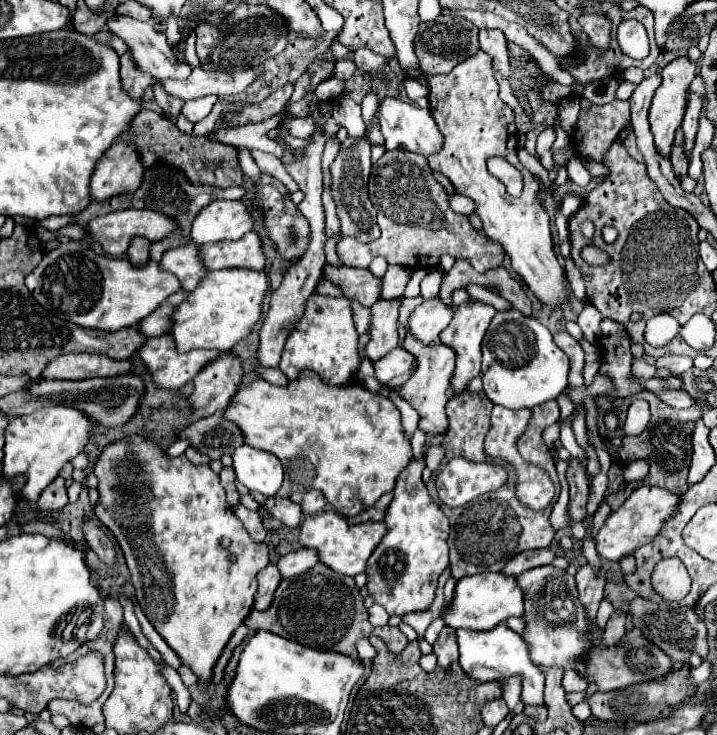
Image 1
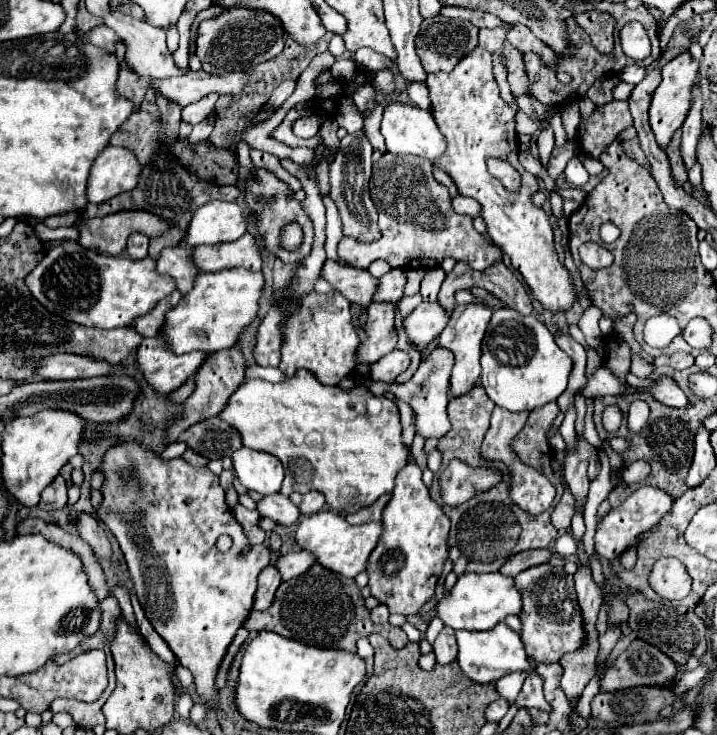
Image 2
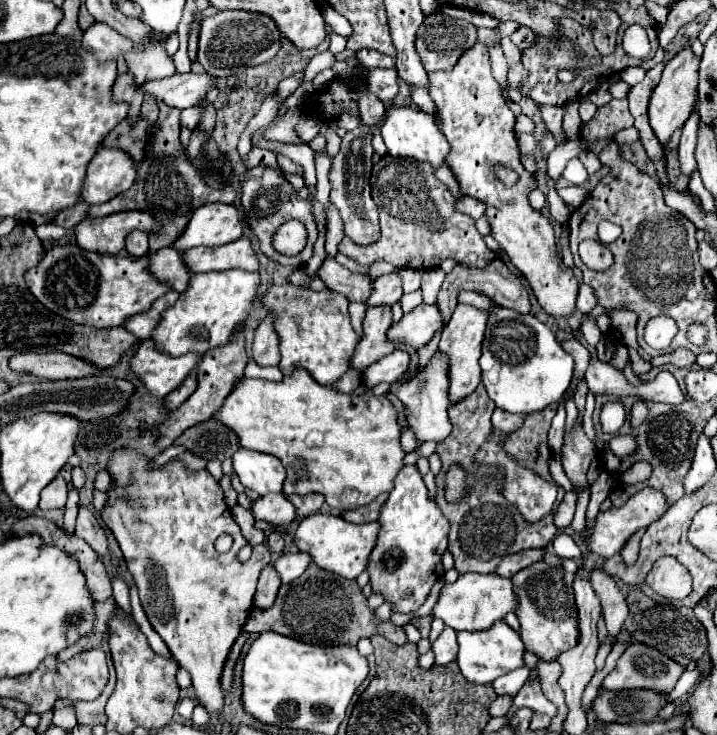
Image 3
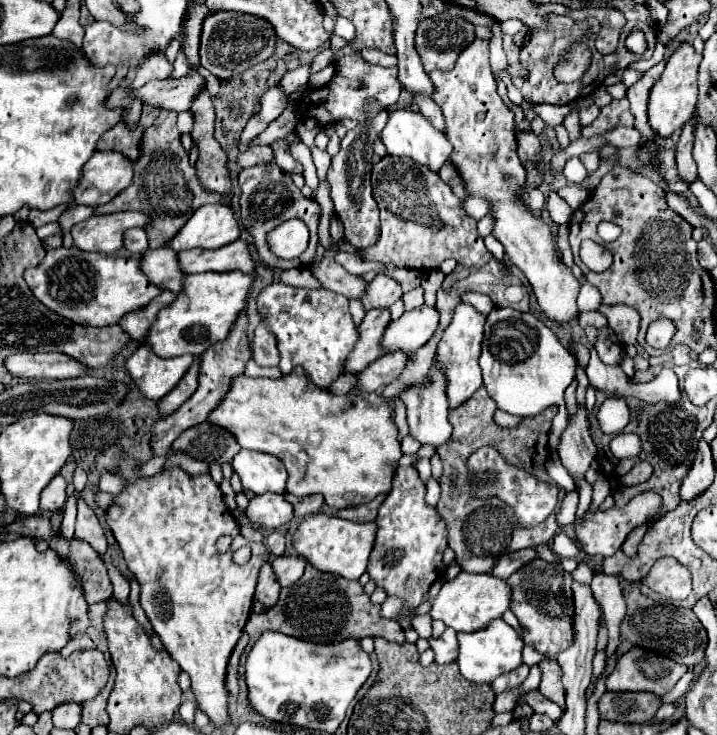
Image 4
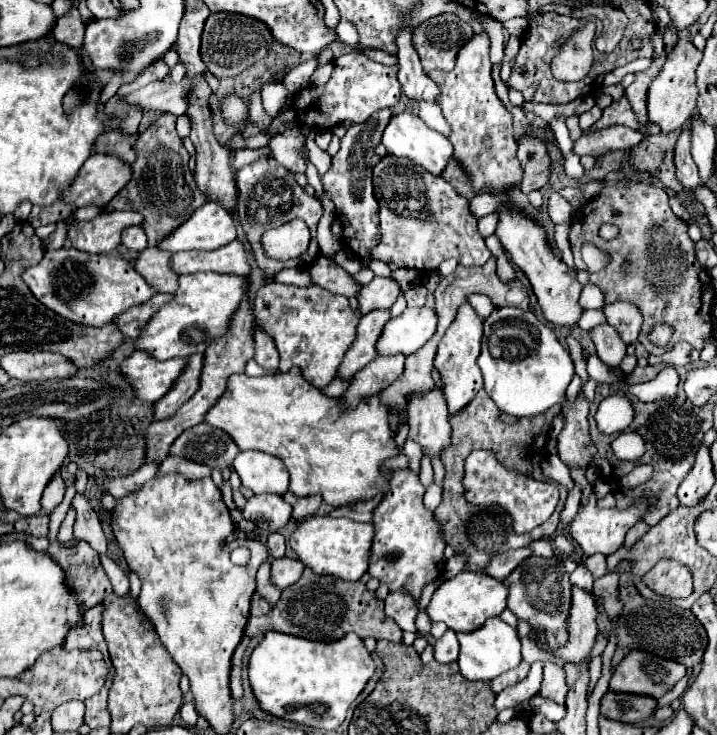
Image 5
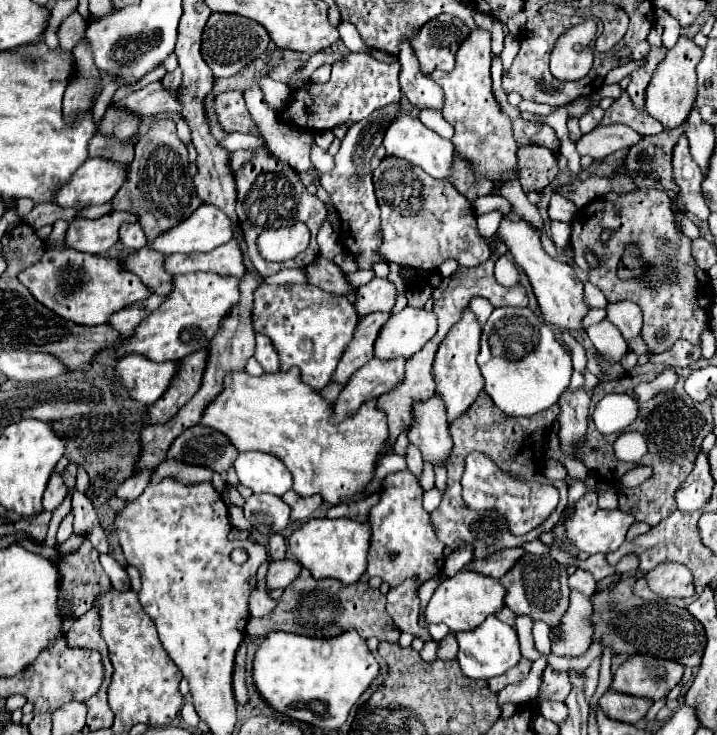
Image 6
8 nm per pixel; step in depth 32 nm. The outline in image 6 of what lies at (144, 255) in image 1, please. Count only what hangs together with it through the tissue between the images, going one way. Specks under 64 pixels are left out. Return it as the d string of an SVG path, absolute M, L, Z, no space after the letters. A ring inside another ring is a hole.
M138 222L120 226L120 240L130 250L140 250L146 246L146 236L144 236L144 230L140 228Z

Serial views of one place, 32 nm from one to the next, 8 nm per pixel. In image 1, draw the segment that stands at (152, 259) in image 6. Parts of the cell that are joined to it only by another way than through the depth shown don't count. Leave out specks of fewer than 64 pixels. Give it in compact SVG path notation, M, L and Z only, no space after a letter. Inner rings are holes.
M194 244L178 246L174 250L164 252L160 260L160 268L164 272L174 274L180 280L182 290L186 292L192 292L192 288L206 276L206 268L202 268L200 260L196 258L198 248L200 246L194 246Z

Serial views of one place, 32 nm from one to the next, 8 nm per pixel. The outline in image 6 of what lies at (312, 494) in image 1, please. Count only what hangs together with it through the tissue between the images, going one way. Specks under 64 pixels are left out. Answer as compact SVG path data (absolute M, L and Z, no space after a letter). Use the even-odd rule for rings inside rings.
M288 490L282 500L292 508L290 520L292 522L308 522L312 518L312 512L316 512L322 506L322 496L319 494L302 498L294 490Z

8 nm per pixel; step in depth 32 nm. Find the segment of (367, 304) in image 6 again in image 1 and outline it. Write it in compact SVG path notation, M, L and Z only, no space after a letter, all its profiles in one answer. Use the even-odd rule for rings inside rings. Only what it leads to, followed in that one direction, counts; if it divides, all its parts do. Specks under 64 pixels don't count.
M388 266L388 272L382 278L382 288L380 288L380 300L394 300L404 294L404 288L410 280L410 270L400 268L400 266Z

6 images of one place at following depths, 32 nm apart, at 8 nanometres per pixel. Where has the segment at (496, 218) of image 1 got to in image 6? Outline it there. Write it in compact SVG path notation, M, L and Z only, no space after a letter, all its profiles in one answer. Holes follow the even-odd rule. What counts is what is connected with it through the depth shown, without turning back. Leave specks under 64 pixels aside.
M476 28L468 34L468 38L460 44L456 52L456 66L452 72L436 70L430 78L444 88L446 104L442 108L442 116L456 130L452 144L456 154L468 158L478 168L478 178L490 178L500 186L500 180L518 176L518 160L516 160L516 142L512 138L512 124L504 116L492 94L490 80L490 32ZM504 216L502 224L498 228L498 236L504 240L504 244L508 244L508 250L512 254L514 262L530 278L530 284L532 284L534 296L538 300L540 312L544 316L544 322L566 328L566 330L584 330L582 320L588 314L590 306L584 302L584 284L576 278L574 268L550 258L540 246L540 234L520 218Z

